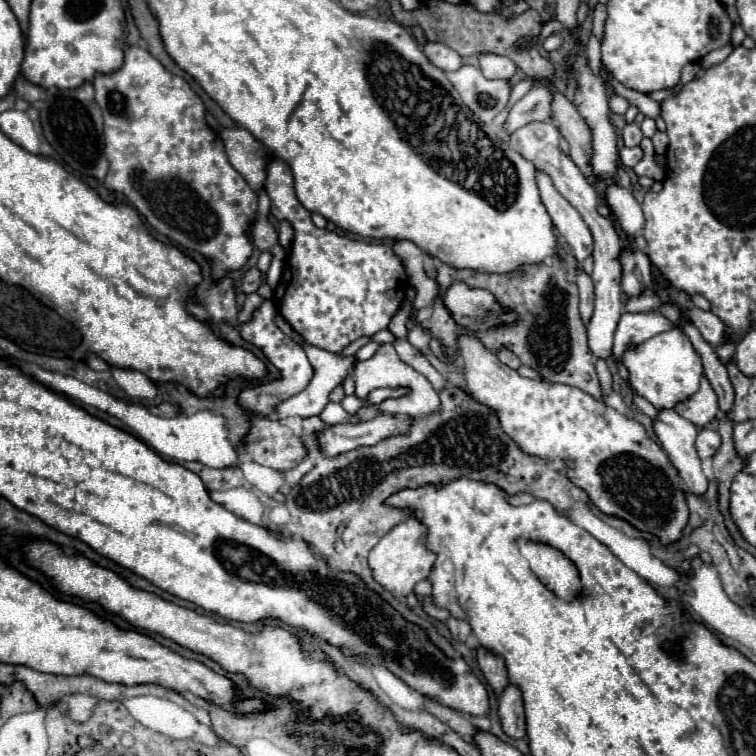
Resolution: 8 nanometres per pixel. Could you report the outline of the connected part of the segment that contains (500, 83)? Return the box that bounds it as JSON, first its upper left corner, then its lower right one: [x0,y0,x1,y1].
[446,64,510,124]

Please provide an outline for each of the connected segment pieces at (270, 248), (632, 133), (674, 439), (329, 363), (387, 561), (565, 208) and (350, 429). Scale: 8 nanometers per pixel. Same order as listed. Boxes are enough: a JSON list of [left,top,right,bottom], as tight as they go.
[[252,190,284,288],[622,122,642,146],[654,410,708,496],[276,346,354,418],[368,518,436,598],[536,172,592,262],[316,412,412,458]]

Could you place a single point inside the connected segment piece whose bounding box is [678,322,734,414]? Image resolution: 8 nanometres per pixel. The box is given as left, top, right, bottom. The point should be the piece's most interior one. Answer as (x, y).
(715, 371)

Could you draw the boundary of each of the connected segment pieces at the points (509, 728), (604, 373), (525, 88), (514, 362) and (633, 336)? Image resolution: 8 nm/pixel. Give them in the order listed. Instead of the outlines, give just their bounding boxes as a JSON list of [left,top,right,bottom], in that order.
[[498,686,526,740],[596,360,612,396],[509,78,532,105],[496,350,522,370],[614,312,674,358]]

